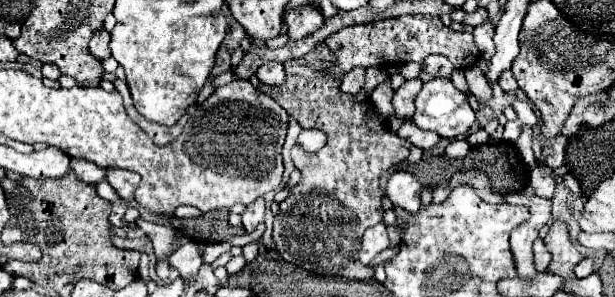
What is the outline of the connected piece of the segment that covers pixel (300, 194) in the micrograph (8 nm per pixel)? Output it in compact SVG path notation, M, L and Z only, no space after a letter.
M320 42L306 56L284 62L286 80L280 86L258 84L258 90L274 96L304 130L316 128L328 136L326 146L318 152L308 154L300 146L292 148L292 162L300 170L300 182L292 188L292 196L280 202L280 212L274 216L272 240L282 260L314 274L370 280L374 268L360 264L358 244L366 228L383 220L380 176L404 161L412 144L390 134L390 124L378 118L364 90L356 96L338 90L342 78L328 74L328 68L334 64L336 56Z

